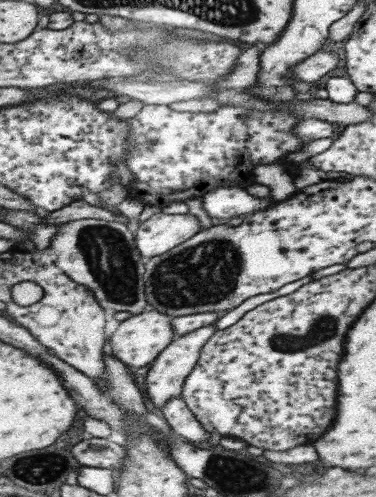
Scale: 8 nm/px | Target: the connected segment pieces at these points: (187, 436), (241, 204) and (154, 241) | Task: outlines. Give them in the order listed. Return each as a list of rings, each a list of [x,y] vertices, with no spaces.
[[[171,398],[171,402],[167,402],[161,412],[163,412],[163,418],[167,420],[169,428],[173,430],[173,434],[183,436],[185,442],[189,442],[189,444],[209,442],[211,434],[203,428],[203,424],[195,418],[195,414],[185,406],[185,402],[181,398]]]
[[[215,188],[201,198],[201,208],[209,218],[229,218],[229,220],[235,216],[243,218],[253,212],[265,210],[271,204],[273,204],[271,198],[257,200],[241,188]]]
[[[159,212],[147,218],[133,236],[135,236],[137,254],[141,254],[145,260],[151,260],[183,244],[197,232],[199,232],[199,224],[193,214]]]

